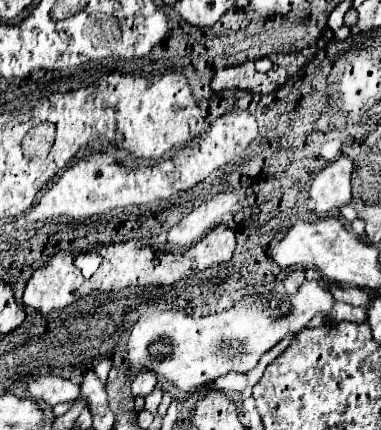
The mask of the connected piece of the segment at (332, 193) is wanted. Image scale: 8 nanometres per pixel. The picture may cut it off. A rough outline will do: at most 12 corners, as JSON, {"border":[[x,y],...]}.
{"border":[[349,158],[317,174],[309,198],[317,214],[351,200]]}

